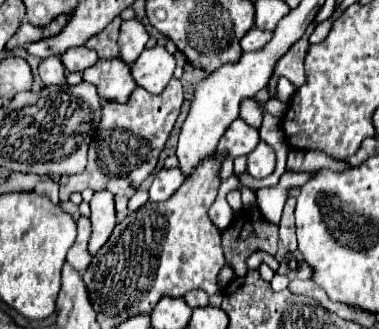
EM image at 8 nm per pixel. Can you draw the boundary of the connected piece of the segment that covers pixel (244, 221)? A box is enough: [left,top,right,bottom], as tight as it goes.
[223,209,279,277]

